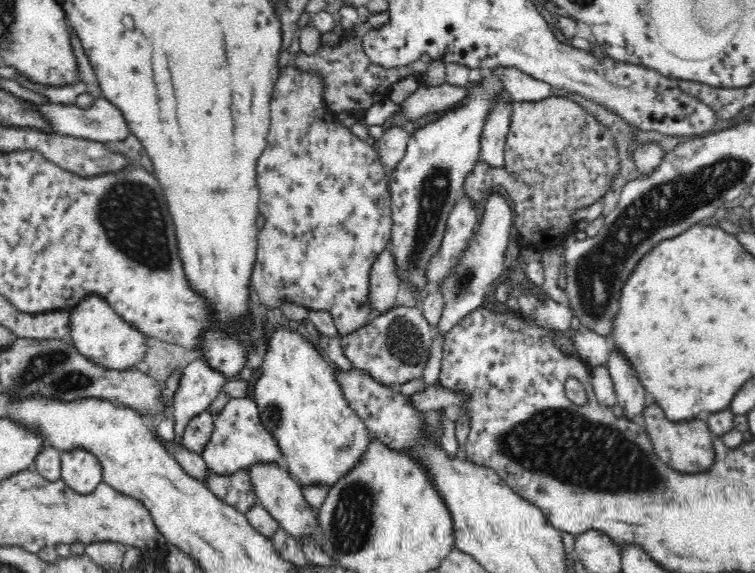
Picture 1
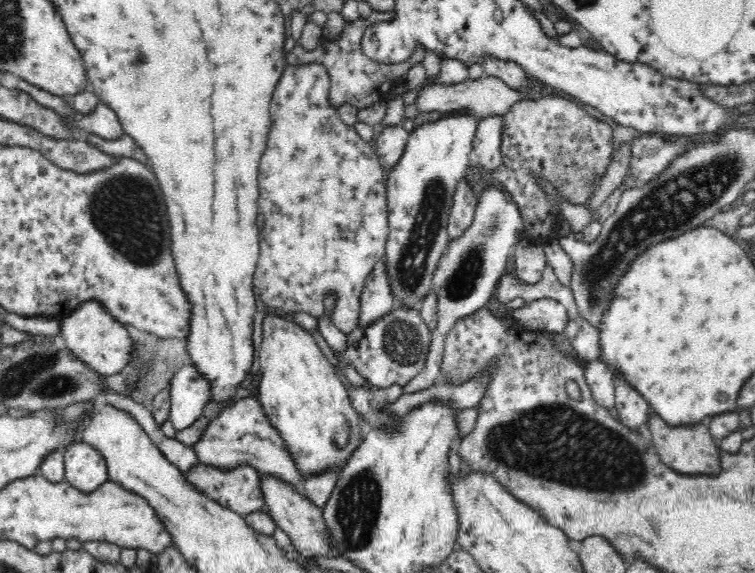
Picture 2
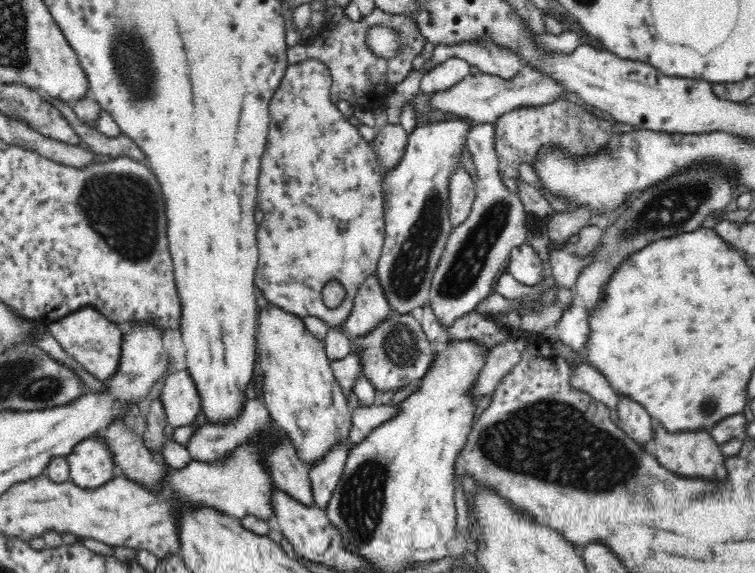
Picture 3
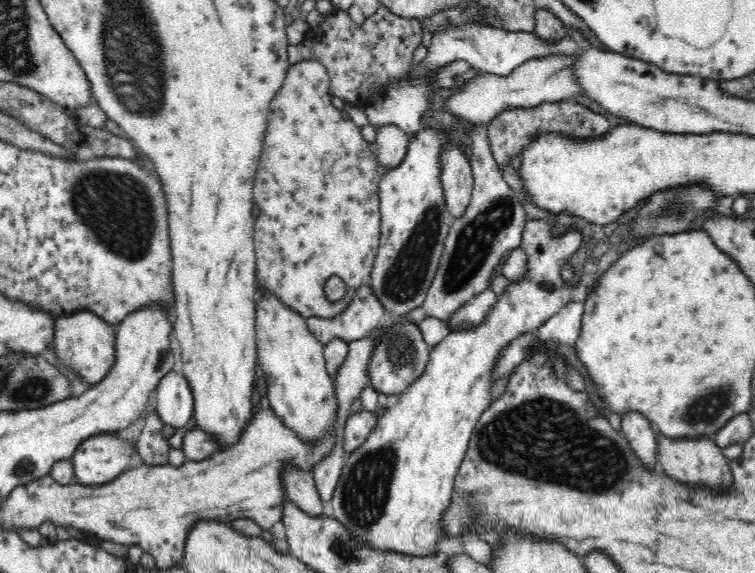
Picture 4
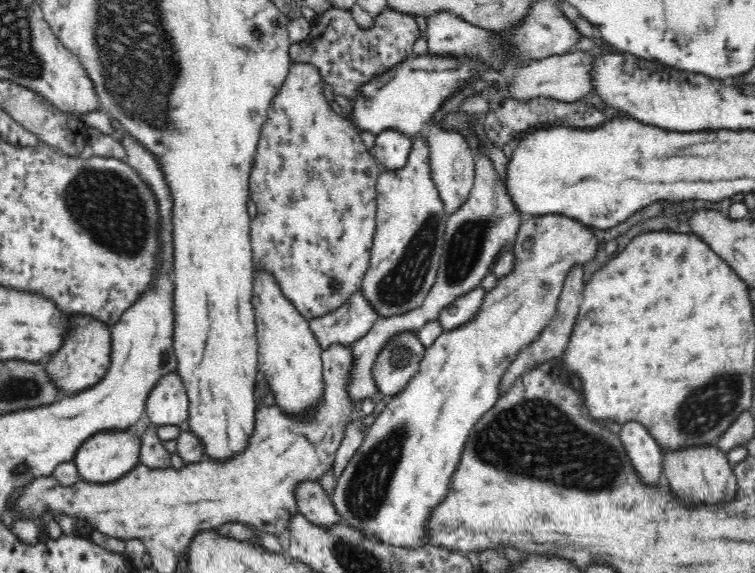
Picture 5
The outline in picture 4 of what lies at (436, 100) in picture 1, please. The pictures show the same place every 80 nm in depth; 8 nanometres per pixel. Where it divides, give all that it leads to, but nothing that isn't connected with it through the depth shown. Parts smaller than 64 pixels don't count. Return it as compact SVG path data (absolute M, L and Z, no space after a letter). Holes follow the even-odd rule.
M546 56L530 59L512 70L508 76L496 76L486 73L485 76L478 76L464 79L464 84L454 90L444 100L446 111L459 116L468 126L486 125L494 120L498 114L510 110L510 108L528 108L540 106L546 102L558 102L561 100L574 100L575 96L581 94L573 76L571 76L571 62L573 56Z

